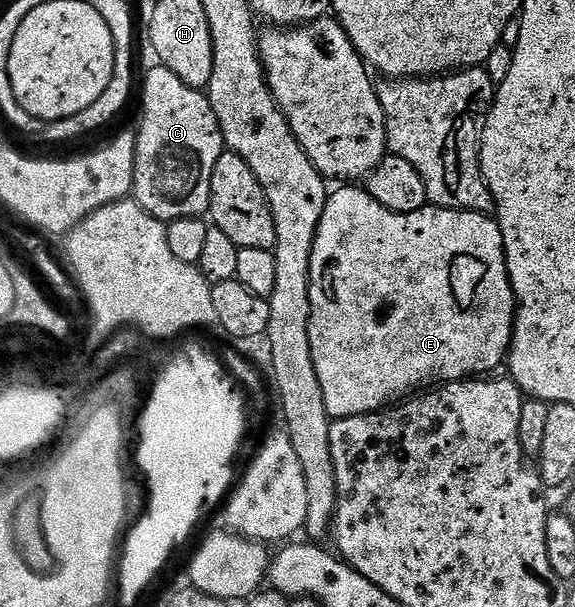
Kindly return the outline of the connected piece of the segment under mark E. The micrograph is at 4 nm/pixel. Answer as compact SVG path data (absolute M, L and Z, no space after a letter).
M339 187L336 193L334 190L328 196L325 211L321 211L321 223L317 227L311 256L311 322L309 323L313 367L321 383L321 395L325 395L328 417L338 419L362 413L377 413L410 398L416 391L423 391L428 387L442 387L448 381L479 379L484 375L494 374L491 372L507 360L514 330L515 292L507 274L503 236L499 230L499 222L494 216L486 213L470 213L467 209L438 207L418 209L412 213L394 213L381 207L381 203L370 197L363 187Z

